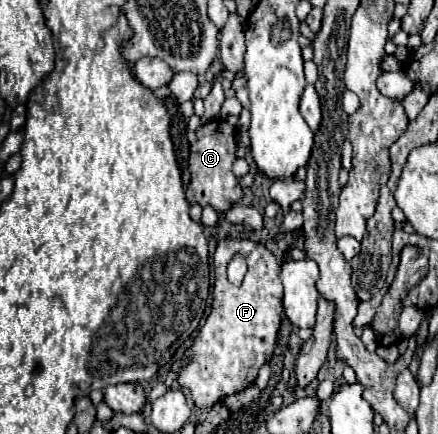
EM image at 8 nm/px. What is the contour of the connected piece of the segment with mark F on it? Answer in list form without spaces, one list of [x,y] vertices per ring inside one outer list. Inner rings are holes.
[[[221,238],[215,250],[215,286],[211,314],[199,332],[199,338],[187,350],[195,360],[179,374],[177,382],[181,388],[189,390],[193,404],[201,410],[211,408],[221,398],[237,394],[253,384],[259,368],[271,358],[275,350],[283,286],[279,282],[279,264],[265,246],[253,240]],[[233,254],[243,254],[247,260],[247,274],[241,286],[229,284],[225,276],[225,266]]]

